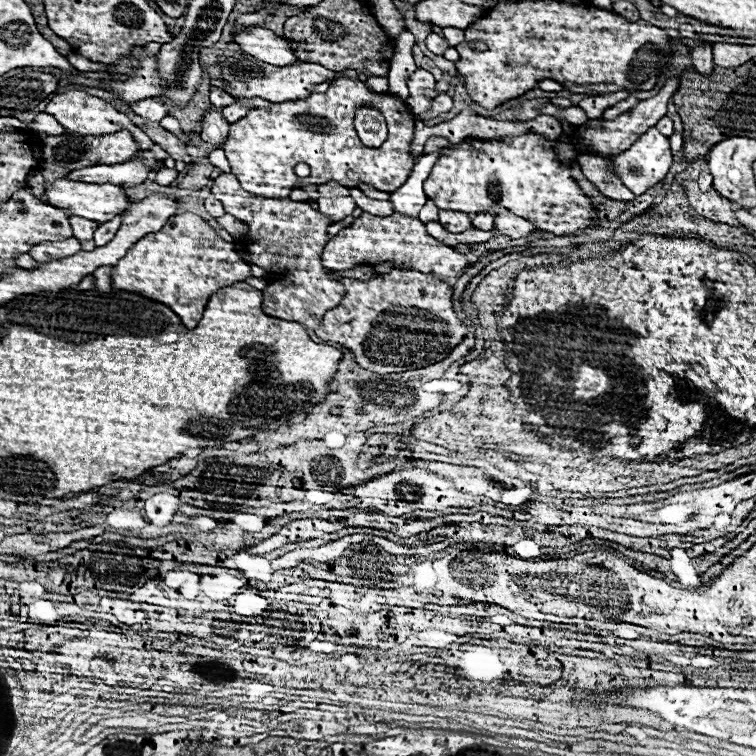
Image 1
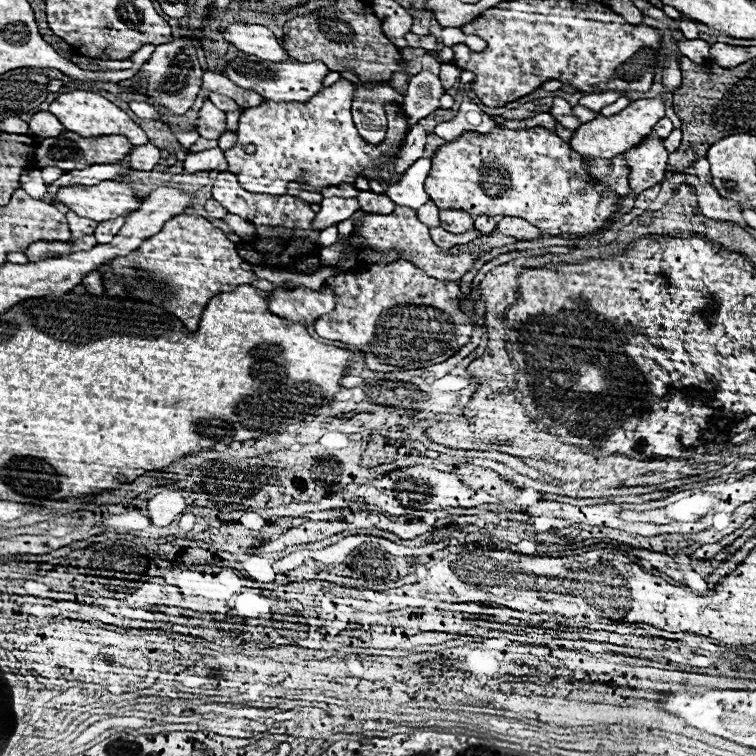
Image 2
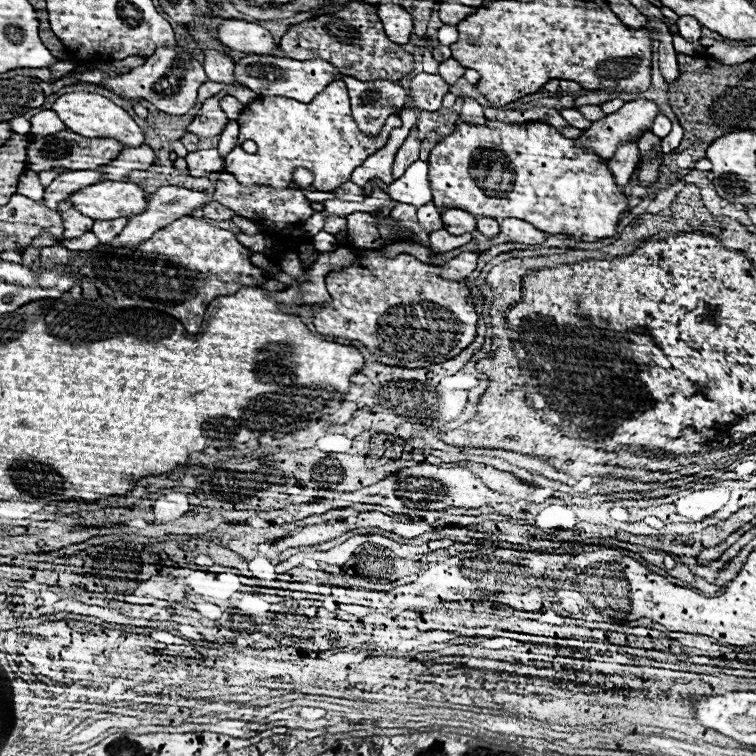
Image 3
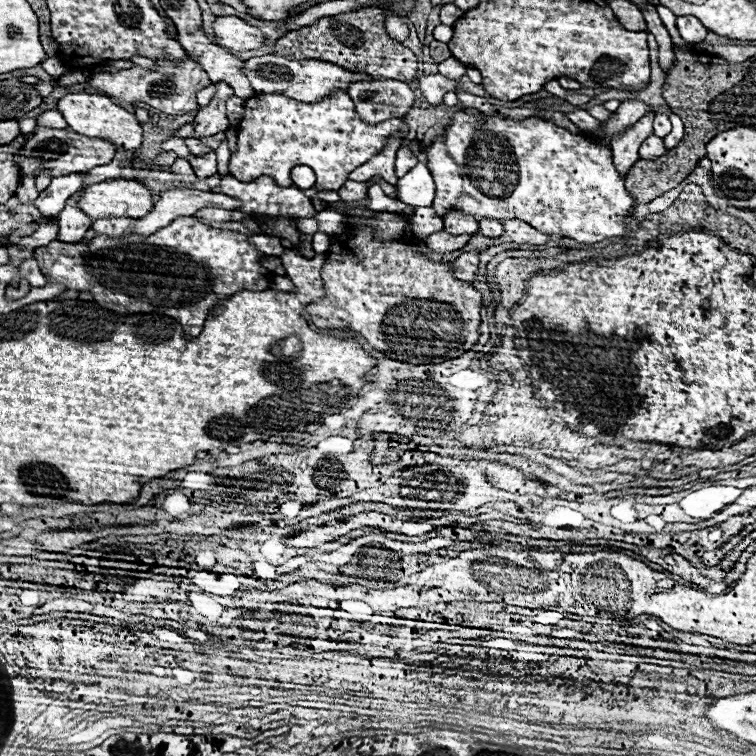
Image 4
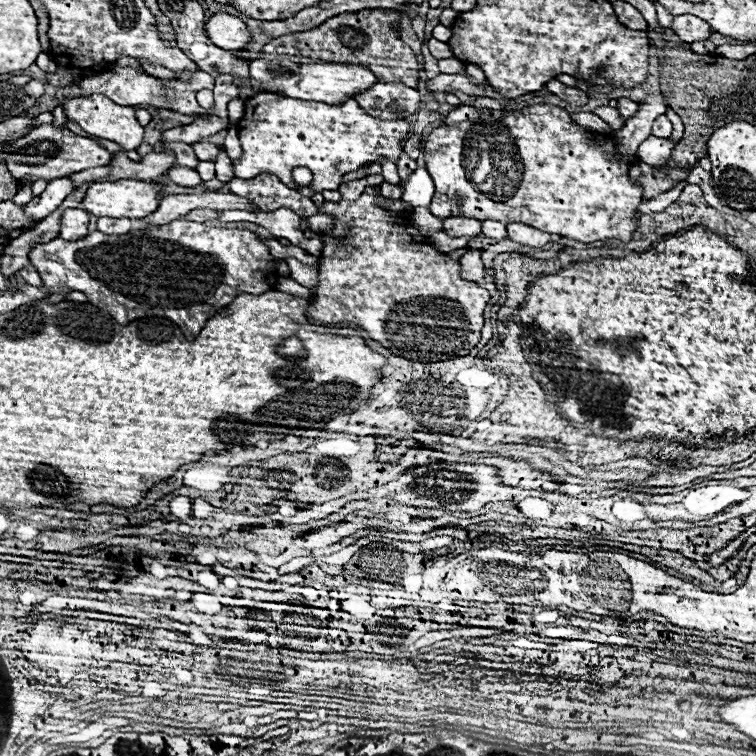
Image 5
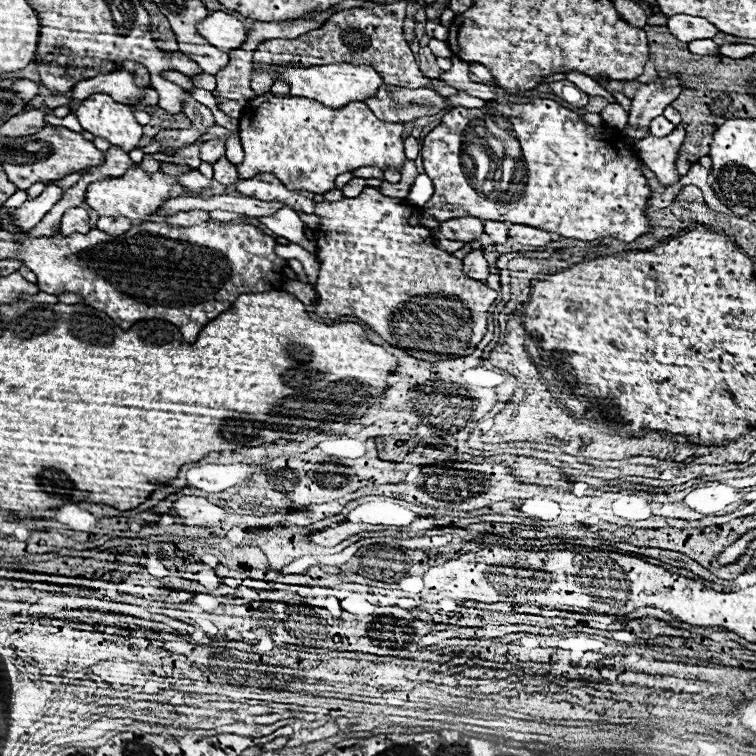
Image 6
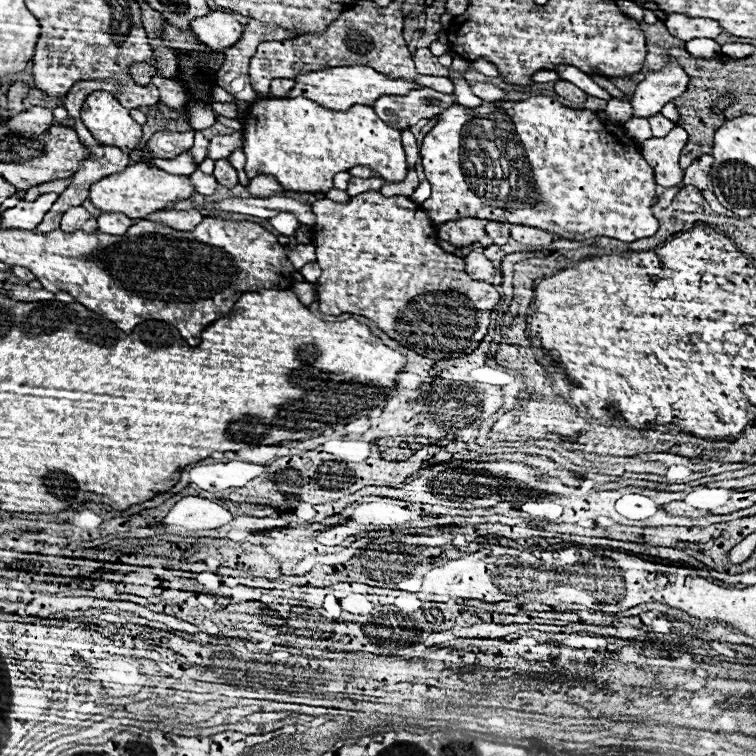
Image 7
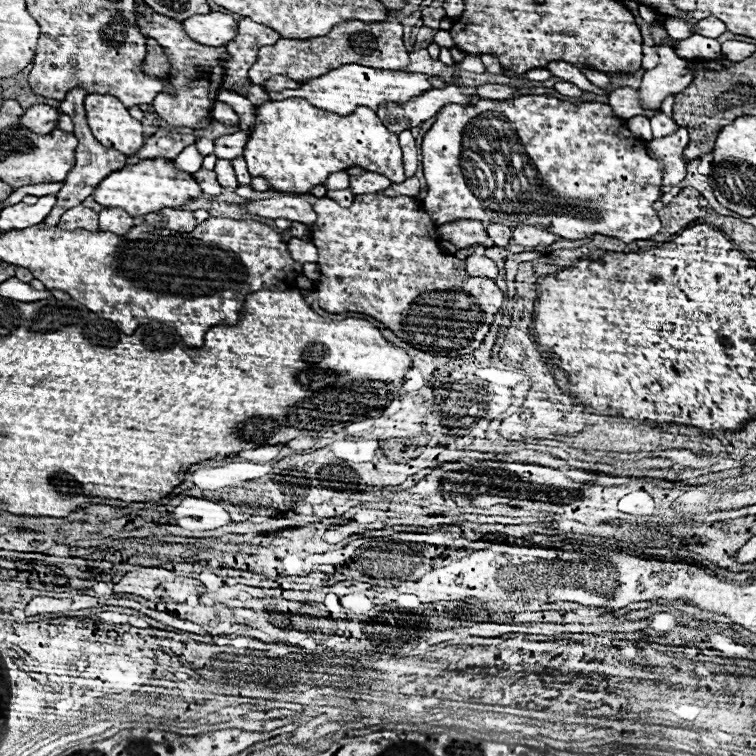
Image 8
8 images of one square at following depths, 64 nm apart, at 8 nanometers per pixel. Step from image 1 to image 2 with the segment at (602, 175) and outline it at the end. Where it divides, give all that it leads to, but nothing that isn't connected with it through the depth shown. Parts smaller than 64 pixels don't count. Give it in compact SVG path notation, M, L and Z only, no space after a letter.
M618 154L608 162L604 162L602 158L600 160L592 158L588 162L588 168L598 182L604 182L604 186L608 186L618 196L626 196L630 192L630 186L628 186L630 170L626 166L626 154Z

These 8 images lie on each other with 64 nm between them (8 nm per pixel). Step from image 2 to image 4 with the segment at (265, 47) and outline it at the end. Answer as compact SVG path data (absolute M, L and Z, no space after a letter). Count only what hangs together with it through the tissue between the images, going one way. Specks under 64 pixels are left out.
M218 16L212 22L212 30L216 44L234 52L256 50L262 46L264 40L264 34L258 28L248 26L244 20L236 16Z

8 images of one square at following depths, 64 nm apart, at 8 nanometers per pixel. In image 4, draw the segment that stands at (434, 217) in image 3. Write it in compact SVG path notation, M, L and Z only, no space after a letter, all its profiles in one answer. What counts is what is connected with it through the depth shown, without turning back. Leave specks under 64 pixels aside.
M416 208L410 218L410 228L418 238L428 238L430 234L442 230L442 218L436 216L432 208Z

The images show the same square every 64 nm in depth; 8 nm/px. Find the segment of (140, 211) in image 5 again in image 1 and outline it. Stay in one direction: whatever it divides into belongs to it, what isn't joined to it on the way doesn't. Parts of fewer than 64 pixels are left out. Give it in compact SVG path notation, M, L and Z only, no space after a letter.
M64 178L48 182L42 200L94 222L108 222L132 204L122 186L110 182L84 184Z

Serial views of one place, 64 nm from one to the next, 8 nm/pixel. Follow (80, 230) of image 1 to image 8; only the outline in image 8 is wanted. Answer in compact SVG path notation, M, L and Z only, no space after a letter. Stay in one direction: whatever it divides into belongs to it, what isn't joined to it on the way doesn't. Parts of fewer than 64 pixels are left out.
M74 206L70 210L66 210L66 214L60 218L58 228L62 230L88 230L88 232L96 232L98 230L98 212L86 208L86 206Z

